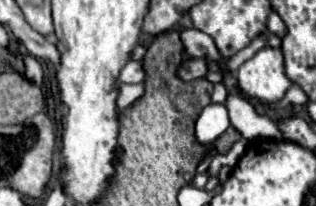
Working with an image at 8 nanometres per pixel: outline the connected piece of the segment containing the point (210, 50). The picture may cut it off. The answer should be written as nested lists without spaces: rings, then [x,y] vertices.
[[[184,28],[180,32],[180,40],[182,40],[182,46],[184,46],[184,52],[192,58],[208,58],[208,60],[214,60],[220,64],[220,68],[224,68],[224,60],[214,44],[214,40],[204,34],[202,30],[196,30],[196,28]]]

